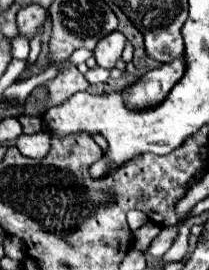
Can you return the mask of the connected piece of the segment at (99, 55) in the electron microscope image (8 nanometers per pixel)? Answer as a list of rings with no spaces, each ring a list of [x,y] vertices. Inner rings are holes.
[[[112,31],[108,37],[104,37],[104,41],[98,41],[98,45],[94,49],[96,63],[102,65],[102,67],[106,67],[106,69],[112,69],[114,63],[122,55],[124,43],[126,43],[124,33],[122,31]]]

